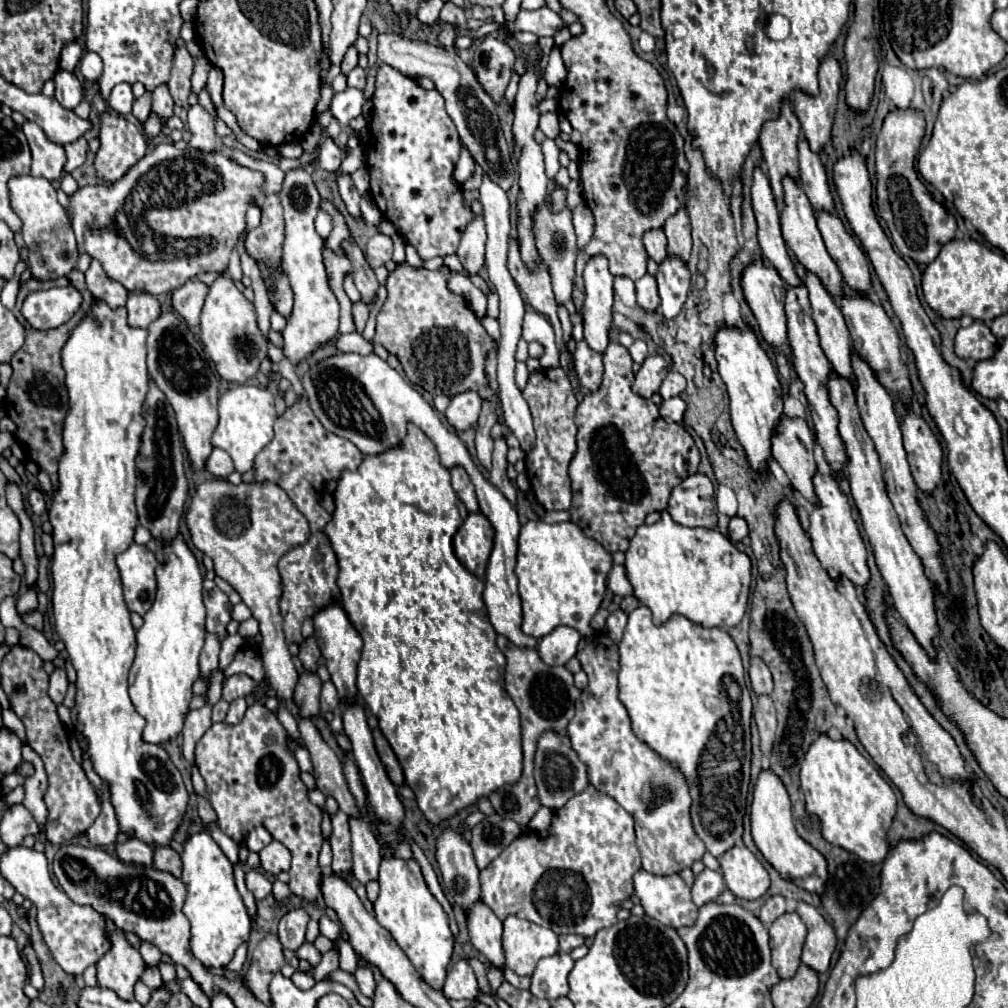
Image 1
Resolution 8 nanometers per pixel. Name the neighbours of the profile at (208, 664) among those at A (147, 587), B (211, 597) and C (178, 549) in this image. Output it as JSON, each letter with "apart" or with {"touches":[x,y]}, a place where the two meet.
{"A":"apart","B":{"touches":[214,635]},"C":{"touches":[199,655]}}

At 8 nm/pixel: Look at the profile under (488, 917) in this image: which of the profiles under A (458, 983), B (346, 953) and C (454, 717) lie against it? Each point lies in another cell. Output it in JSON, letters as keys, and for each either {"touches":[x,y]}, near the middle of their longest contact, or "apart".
{"A":"apart","B":"apart","C":"apart"}

